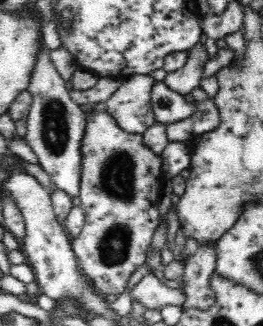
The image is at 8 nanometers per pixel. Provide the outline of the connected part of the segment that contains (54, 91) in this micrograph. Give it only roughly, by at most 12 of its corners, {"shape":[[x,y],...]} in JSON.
{"shape":[[43,35],[25,139],[54,187],[75,197],[85,113]]}

